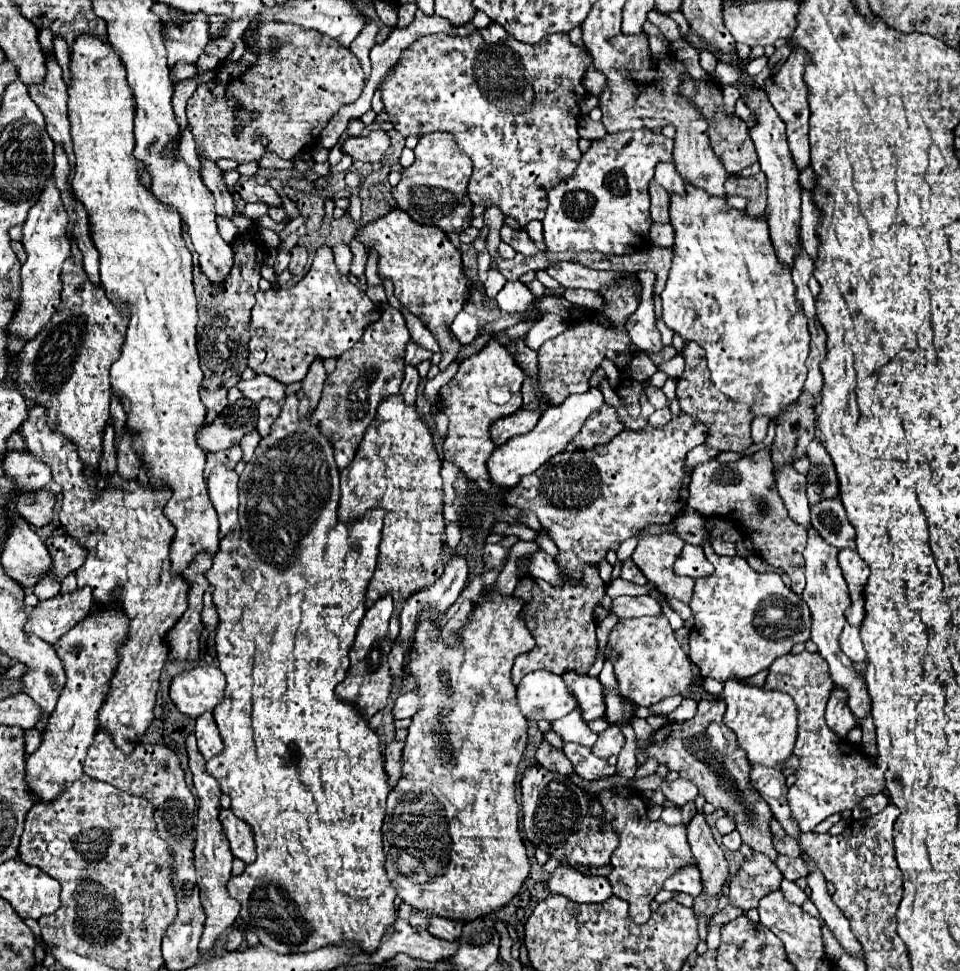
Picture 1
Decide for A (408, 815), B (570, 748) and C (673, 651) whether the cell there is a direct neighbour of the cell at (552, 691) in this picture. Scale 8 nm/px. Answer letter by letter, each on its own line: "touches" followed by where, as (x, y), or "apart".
A: touches (519, 706)
B: apart
C: apart

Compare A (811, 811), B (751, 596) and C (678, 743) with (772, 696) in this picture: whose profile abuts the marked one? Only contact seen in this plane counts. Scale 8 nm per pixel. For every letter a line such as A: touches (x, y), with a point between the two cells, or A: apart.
A: touches (796, 708)
B: touches (736, 678)
C: touches (733, 732)

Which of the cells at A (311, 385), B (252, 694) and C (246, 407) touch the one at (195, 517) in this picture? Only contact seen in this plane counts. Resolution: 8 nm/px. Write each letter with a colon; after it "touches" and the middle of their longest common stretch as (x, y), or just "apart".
A: apart
B: touches (218, 546)
C: touches (198, 441)

